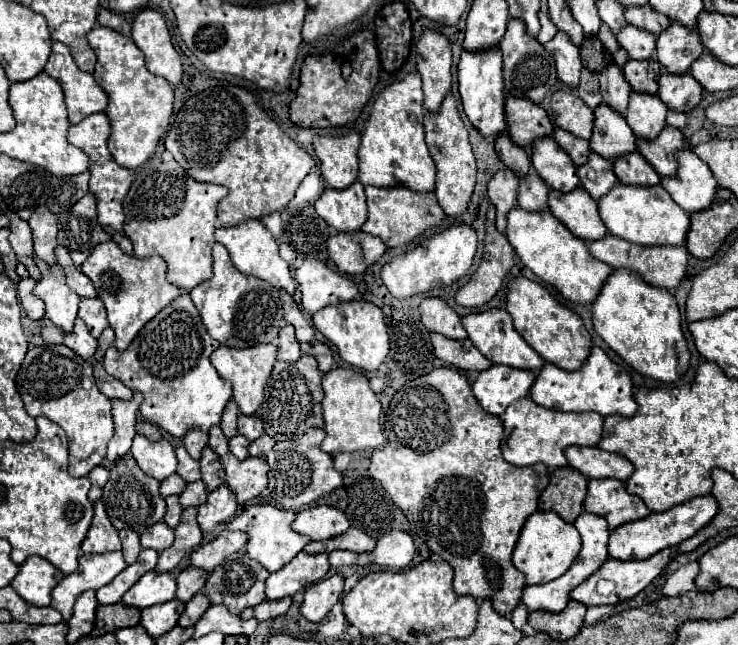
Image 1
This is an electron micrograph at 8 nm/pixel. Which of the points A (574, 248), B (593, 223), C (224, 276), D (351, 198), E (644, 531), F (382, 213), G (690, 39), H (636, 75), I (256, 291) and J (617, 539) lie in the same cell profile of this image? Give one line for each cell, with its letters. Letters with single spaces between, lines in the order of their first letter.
A
B
C I
D
E J
F
G
H

